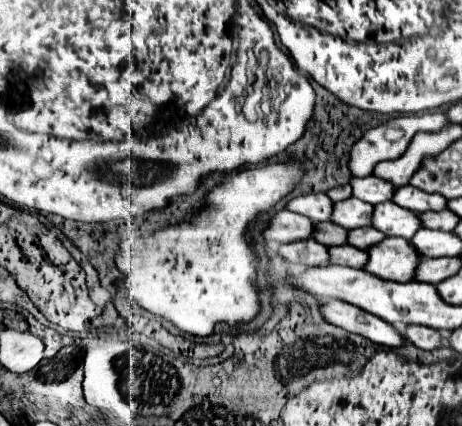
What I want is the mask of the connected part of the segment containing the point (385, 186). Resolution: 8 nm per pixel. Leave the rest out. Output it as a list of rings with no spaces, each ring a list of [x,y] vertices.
[[[366,176],[366,178],[354,178],[352,182],[352,190],[354,190],[354,196],[356,198],[362,198],[364,202],[370,202],[370,204],[380,204],[380,202],[388,202],[396,188],[392,182],[388,180],[382,180],[378,176]]]

